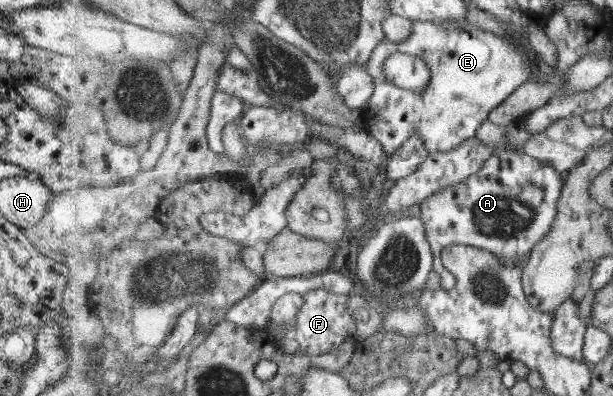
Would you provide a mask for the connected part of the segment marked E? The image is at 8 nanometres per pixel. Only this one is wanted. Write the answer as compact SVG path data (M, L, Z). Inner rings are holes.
M414 21L410 36L401 43L393 43L383 39L375 48L370 63L365 67L374 78L375 90L371 100L362 107L362 120L375 138L384 146L389 155L398 151L416 132L422 137L431 153L453 151L461 147L464 140L473 139L479 126L488 119L506 98L513 95L523 83L536 77L533 69L531 54L528 50L517 47L509 41L478 27L467 25L466 30L454 28L453 23L448 27L439 25L439 21ZM404 53L421 58L431 70L431 80L424 91L407 91L406 88L395 86L385 76L385 62L393 54Z

